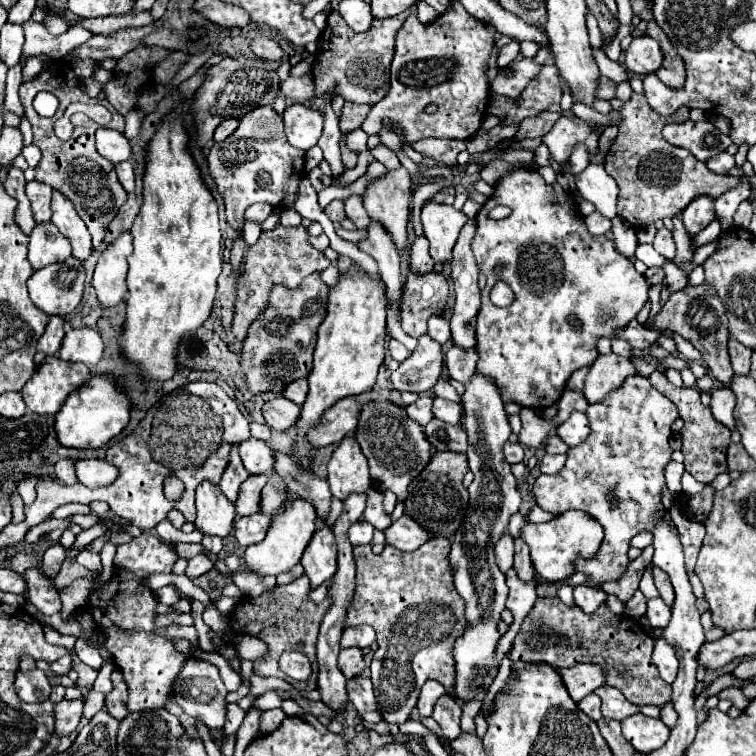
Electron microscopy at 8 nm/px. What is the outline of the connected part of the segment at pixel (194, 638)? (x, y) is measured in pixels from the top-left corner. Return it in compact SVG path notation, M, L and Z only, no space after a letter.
M143 533L135 537L131 543L119 545L115 553L115 567L117 573L101 585L101 571L91 571L81 567L75 559L65 559L61 565L61 571L53 577L55 589L63 591L67 585L71 585L75 579L91 577L91 591L85 601L85 607L75 609L75 613L69 613L67 619L61 617L61 613L55 613L51 617L43 617L45 623L49 623L53 629L57 629L61 635L75 635L79 637L83 633L81 623L77 621L77 611L89 613L93 617L93 627L89 635L89 643L97 649L107 649L113 655L113 661L125 675L125 683L129 687L129 699L127 707L129 711L153 711L165 707L169 693L173 689L173 681L185 661L189 659L187 653L177 651L175 643L179 639L185 639L191 643L191 647L197 647L199 635L195 627L181 627L181 625L169 625L169 627L157 627L155 617L159 601L155 599L153 591L143 585L143 579L147 579L153 573L171 573L173 565L177 561L177 553L171 545L163 543L159 537L151 533Z

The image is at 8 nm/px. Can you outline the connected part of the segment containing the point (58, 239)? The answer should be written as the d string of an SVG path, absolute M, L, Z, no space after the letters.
M37 223L29 235L29 261L33 269L65 261L71 255L69 239L51 223Z

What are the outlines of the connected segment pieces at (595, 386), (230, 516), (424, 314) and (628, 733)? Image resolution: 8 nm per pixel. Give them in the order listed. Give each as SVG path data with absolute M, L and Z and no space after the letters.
M615 353L599 355L585 377L585 385L583 385L585 399L589 403L603 401L605 395L619 389L625 377L629 377L631 373L635 373L635 367L629 359L619 357Z
M203 481L197 487L197 519L195 519L197 531L227 537L233 529L235 517L237 517L235 505L223 495L217 483Z
M410 271L405 279L405 311L401 311L401 323L403 331L411 337L418 338L427 333L427 319L433 313L443 313L447 307L449 297L449 279L443 273L429 271L429 273L417 273Z
M643 713L631 715L621 721L625 739L635 747L635 751L647 755L659 747L663 747L671 735L671 729L661 719L651 719Z

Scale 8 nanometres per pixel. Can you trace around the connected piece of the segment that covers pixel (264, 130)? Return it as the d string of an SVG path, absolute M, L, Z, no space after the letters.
M255 107L243 115L235 133L215 143L209 151L209 171L225 201L225 219L233 229L241 229L243 213L253 203L269 203L279 209L279 225L283 227L297 227L303 219L295 209L295 199L305 175L305 151L289 145L279 123L279 117L263 117L263 107Z

